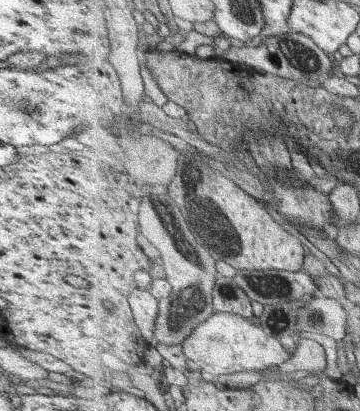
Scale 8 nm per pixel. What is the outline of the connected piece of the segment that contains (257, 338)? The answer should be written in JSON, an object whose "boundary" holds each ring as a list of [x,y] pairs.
{"boundary":[[[215,311],[202,324],[194,328],[192,334],[182,343],[183,353],[190,361],[199,366],[199,370],[208,371],[215,377],[222,374],[234,374],[245,370],[262,371],[289,363],[293,354],[268,334],[259,322],[250,322],[249,316],[231,312]]]}

